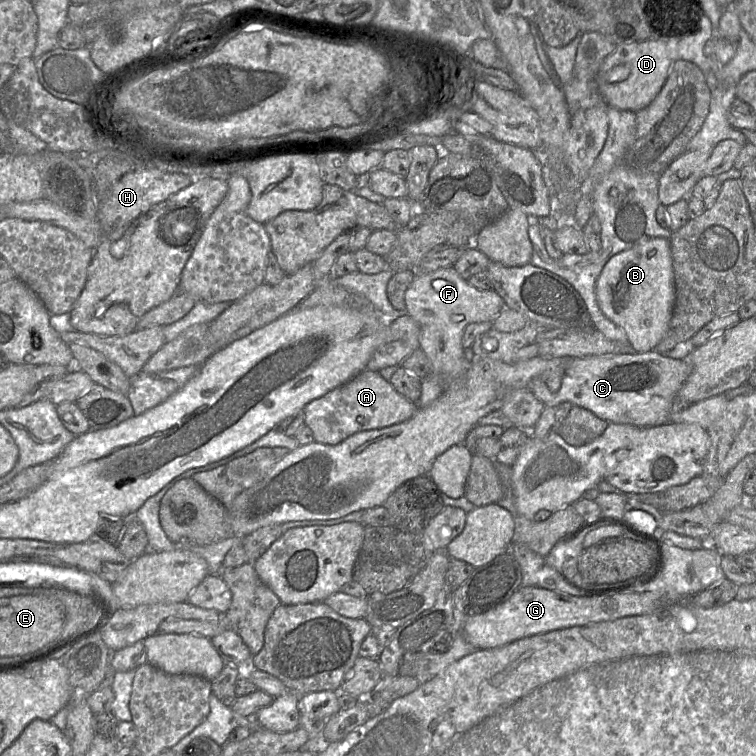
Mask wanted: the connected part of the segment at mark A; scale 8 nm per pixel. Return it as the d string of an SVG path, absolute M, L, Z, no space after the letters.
M364 370L351 381L333 389L322 397L309 402L302 410L304 425L311 429L314 441L320 444L337 445L355 433L386 428L410 419L418 405L399 394L378 371Z

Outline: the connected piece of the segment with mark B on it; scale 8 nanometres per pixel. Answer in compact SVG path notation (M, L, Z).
M652 238L613 256L597 279L596 297L603 314L625 331L634 352L654 350L667 333L676 299L670 240Z

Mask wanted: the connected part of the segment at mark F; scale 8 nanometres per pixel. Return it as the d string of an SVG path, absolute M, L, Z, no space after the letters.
M453 267L415 274L405 292L405 313L419 324L420 348L431 362L431 373L444 382L444 389L469 367L462 346L465 328L472 323L494 322L505 308L503 298L495 290L474 288Z

